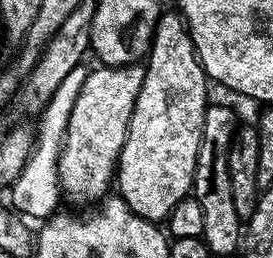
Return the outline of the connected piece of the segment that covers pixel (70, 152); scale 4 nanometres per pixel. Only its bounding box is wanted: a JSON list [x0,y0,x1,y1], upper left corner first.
[58,63,146,206]

